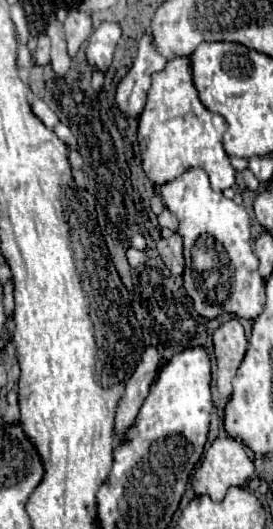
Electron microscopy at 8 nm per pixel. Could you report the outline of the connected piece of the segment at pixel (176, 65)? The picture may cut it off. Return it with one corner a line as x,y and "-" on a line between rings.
191,57
169,59
163,71
151,75
147,107
139,117
137,139
143,157
143,171
155,185
161,185
173,181
189,167
203,167
209,175
213,191
233,187
235,169
231,167
229,157
221,143
225,129
227,129
225,119
209,111
197,95
191,71

